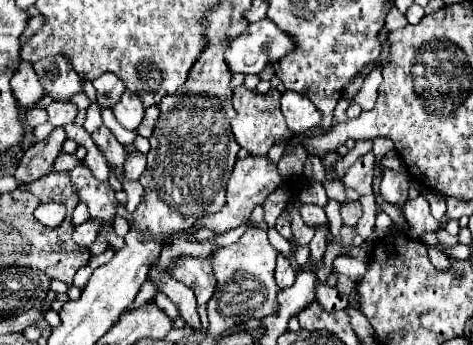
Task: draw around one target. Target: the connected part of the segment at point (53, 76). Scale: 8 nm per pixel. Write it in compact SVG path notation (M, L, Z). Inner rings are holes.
M47 56L37 60L33 66L41 86L45 88L45 94L55 102L69 102L73 94L81 92L83 80L65 56Z

